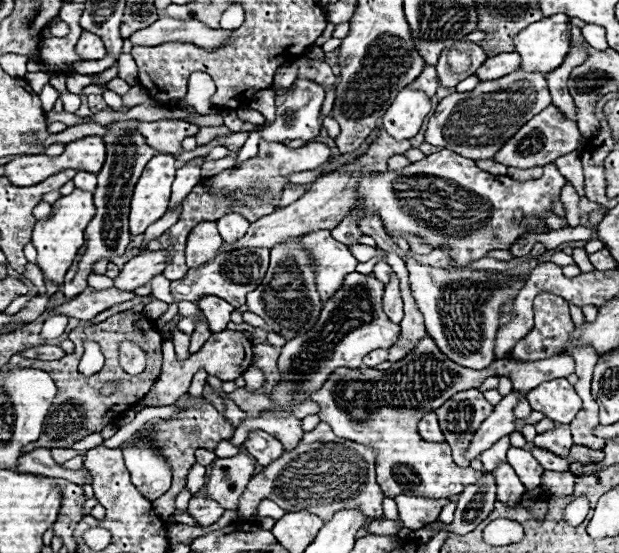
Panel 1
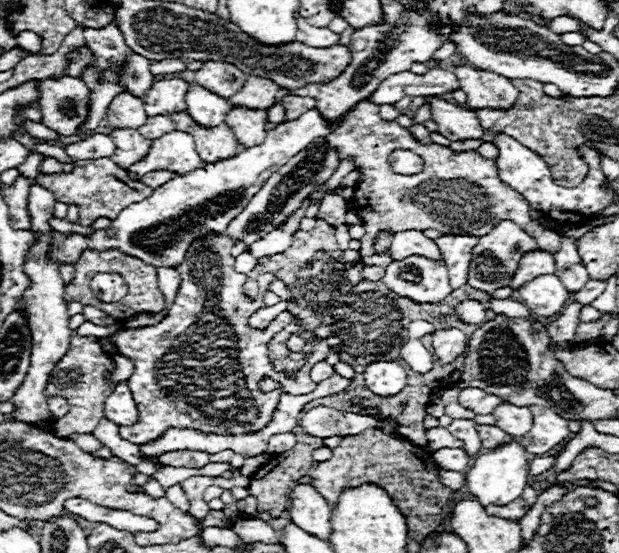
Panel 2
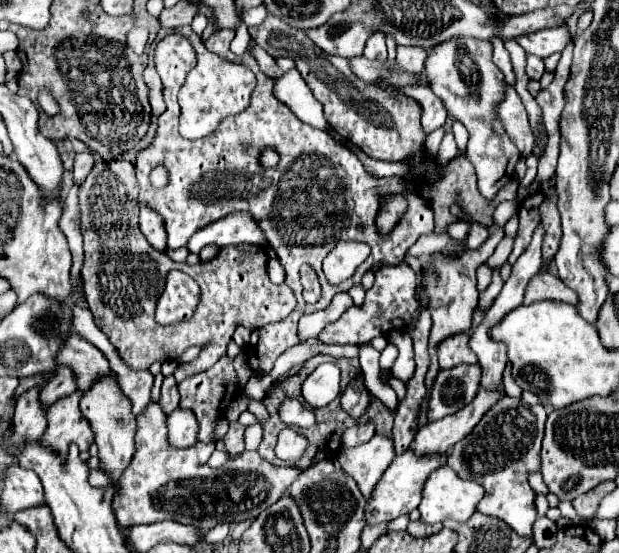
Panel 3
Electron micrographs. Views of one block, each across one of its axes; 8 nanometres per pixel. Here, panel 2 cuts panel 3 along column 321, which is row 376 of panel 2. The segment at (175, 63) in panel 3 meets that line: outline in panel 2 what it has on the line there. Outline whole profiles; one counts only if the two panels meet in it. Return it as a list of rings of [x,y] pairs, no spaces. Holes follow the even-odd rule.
[[[210,234],[206,238],[200,238],[190,246],[188,254],[188,274],[182,274],[182,286],[178,290],[176,302],[172,304],[172,312],[158,324],[148,328],[122,328],[114,336],[110,336],[110,342],[114,350],[120,356],[126,356],[134,362],[136,370],[128,378],[128,386],[132,390],[132,398],[138,402],[140,412],[140,424],[136,426],[120,426],[119,434],[132,444],[148,444],[156,438],[160,438],[168,428],[192,428],[200,430],[204,434],[252,434],[262,430],[274,416],[280,394],[304,394],[314,390],[314,382],[310,380],[310,370],[316,362],[326,360],[330,346],[326,342],[316,342],[314,354],[310,356],[310,362],[300,370],[296,378],[286,378],[282,374],[276,374],[268,362],[266,356],[266,344],[268,340],[284,330],[290,322],[295,320],[293,314],[288,311],[281,313],[281,318],[272,322],[266,330],[252,330],[248,326],[250,314],[254,310],[264,306],[264,282],[260,284],[260,292],[254,300],[250,300],[244,292],[244,284],[248,276],[238,274],[234,270],[234,258],[230,256],[232,240],[216,234]],[[262,378],[272,378],[282,386],[282,390],[262,392],[258,388]]]

